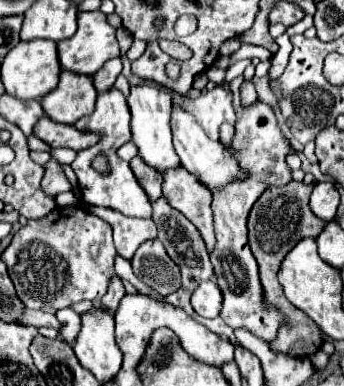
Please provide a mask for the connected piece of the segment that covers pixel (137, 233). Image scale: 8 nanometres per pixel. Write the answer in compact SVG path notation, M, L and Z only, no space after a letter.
M85 206L87 212L93 216L105 220L113 228L115 236L115 248L117 254L123 256L125 260L131 260L135 250L147 242L157 238L157 226L153 220L141 220L141 218L127 218L111 208L97 208L97 206Z

